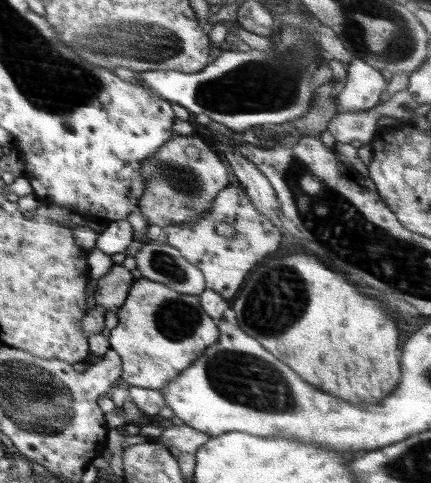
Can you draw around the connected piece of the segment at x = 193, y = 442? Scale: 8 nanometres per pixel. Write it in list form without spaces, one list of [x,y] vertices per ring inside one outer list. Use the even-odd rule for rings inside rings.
[[[187,424],[173,426],[156,433],[157,439],[172,448],[175,452],[194,454],[205,442],[209,441],[209,434]]]

